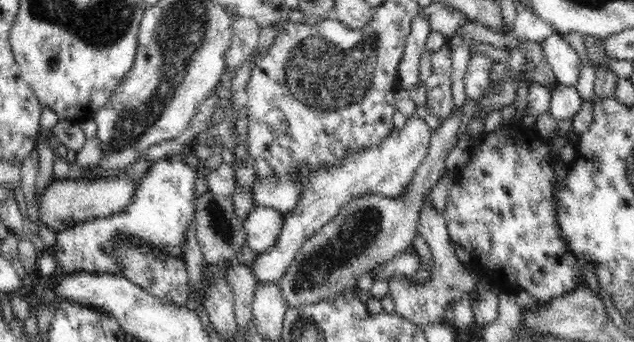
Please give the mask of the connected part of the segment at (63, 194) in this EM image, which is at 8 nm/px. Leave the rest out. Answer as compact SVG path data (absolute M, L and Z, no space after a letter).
M129 177L109 180L104 178L54 179L39 195L38 203L35 203L40 223L59 232L87 219L108 217L123 212L131 202L135 181L136 179Z

